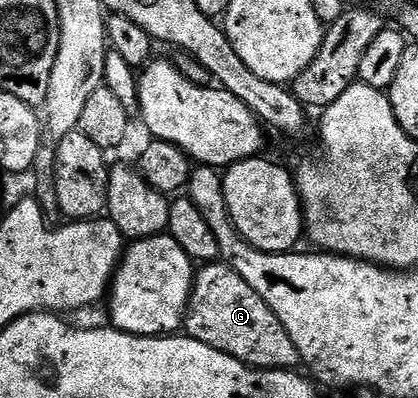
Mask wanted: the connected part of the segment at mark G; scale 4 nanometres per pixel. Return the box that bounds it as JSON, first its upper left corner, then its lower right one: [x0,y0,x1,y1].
[184,262,300,371]

